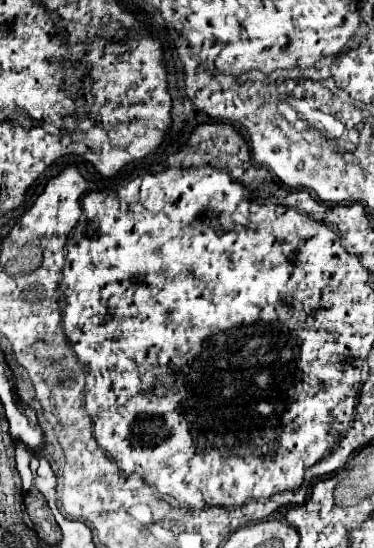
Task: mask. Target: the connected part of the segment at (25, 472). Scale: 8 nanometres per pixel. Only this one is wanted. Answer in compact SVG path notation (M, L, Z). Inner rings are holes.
M16 446L16 468L22 476L22 486L30 486L30 482L32 482L30 458L32 458L32 454L28 454L28 450L24 450L24 446Z

